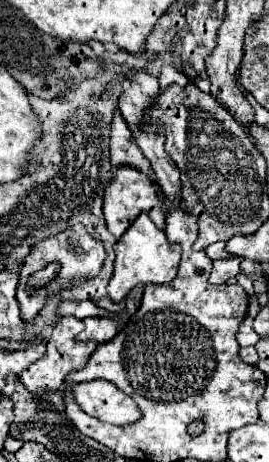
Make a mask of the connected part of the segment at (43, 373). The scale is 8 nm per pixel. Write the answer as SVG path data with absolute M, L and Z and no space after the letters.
M63 316L61 320L59 320L59 324L53 328L53 334L51 334L51 338L49 338L49 342L47 342L47 354L39 360L39 362L35 362L33 366L29 366L27 370L23 370L21 372L21 382L25 384L25 388L29 390L29 392L37 392L37 390L41 390L41 388L45 388L45 390L57 390L61 384L63 384L63 380L65 380L65 376L71 372L71 370L81 370L85 364L87 364L87 360L91 358L91 354L95 352L95 348L97 348L97 342L93 342L93 340L85 340L85 342L79 342L77 340L77 334L83 330L83 320L77 320L75 316Z

